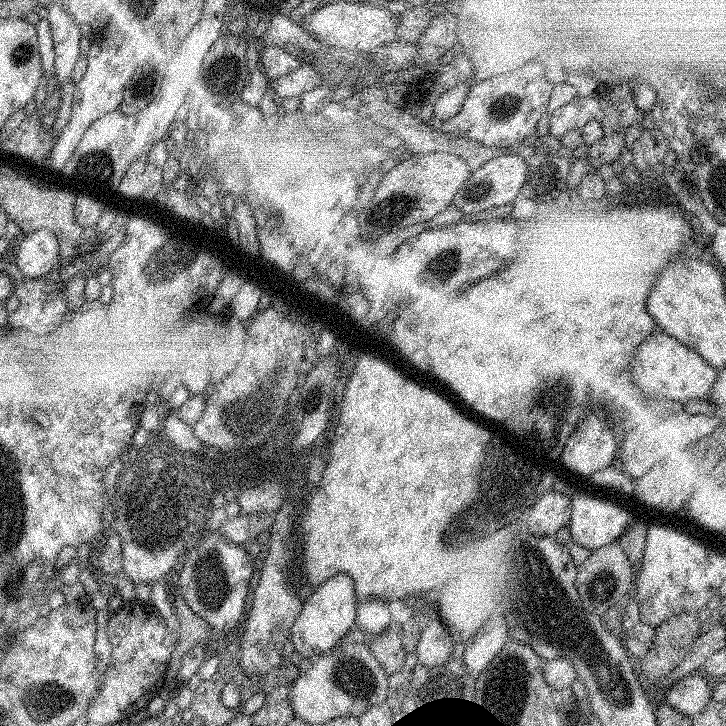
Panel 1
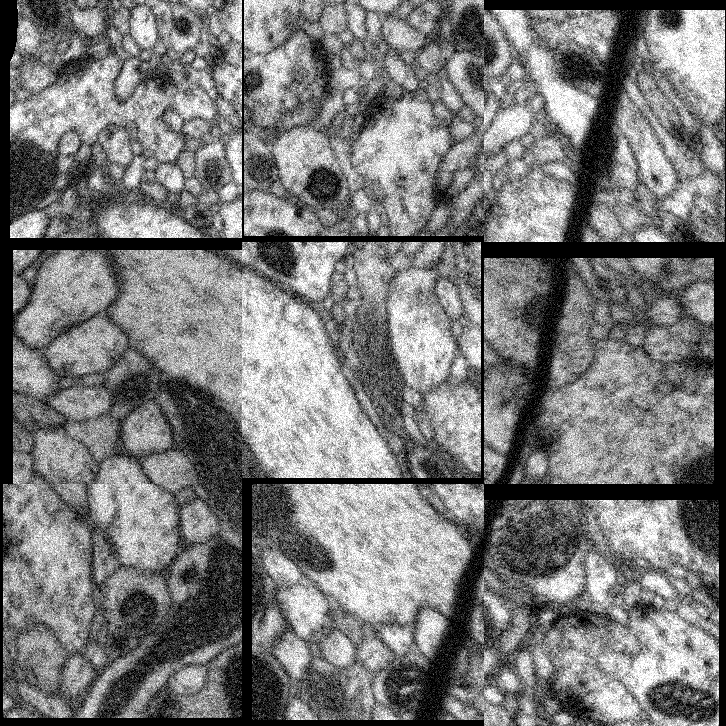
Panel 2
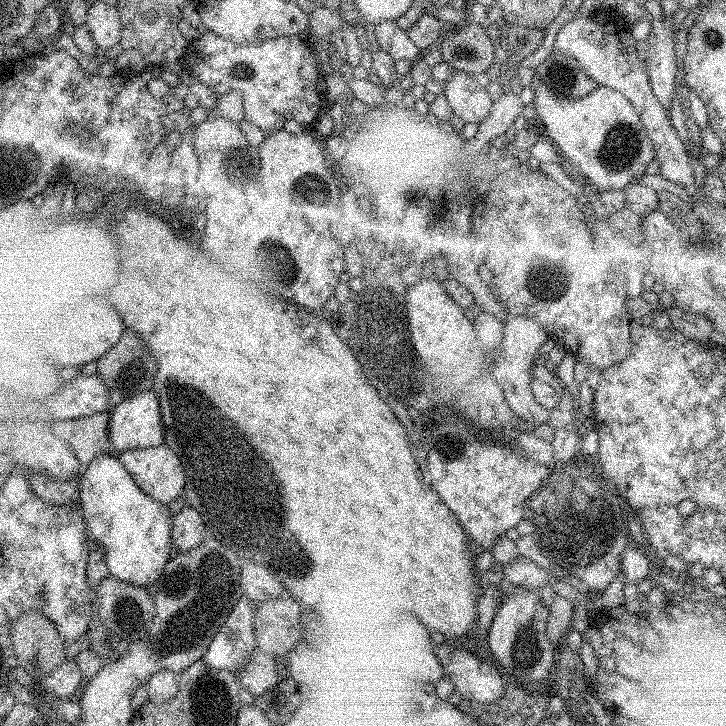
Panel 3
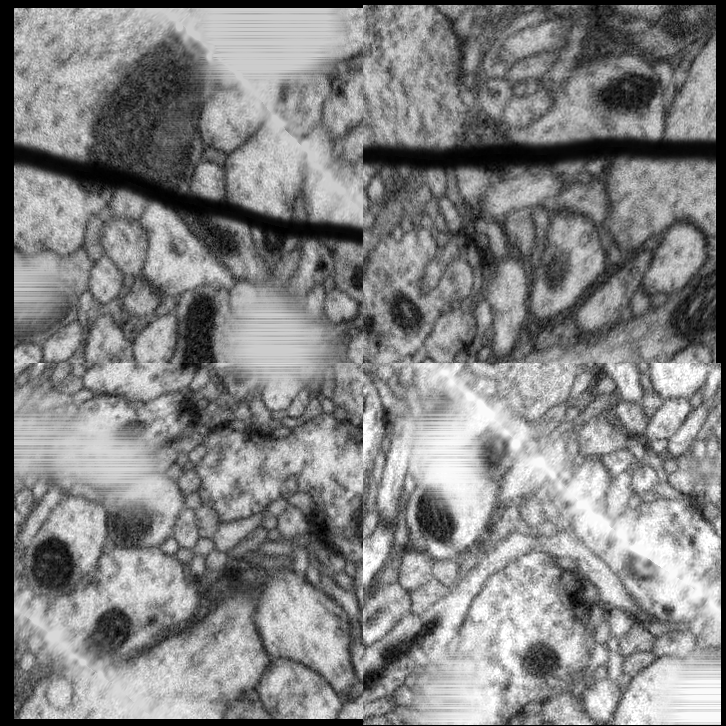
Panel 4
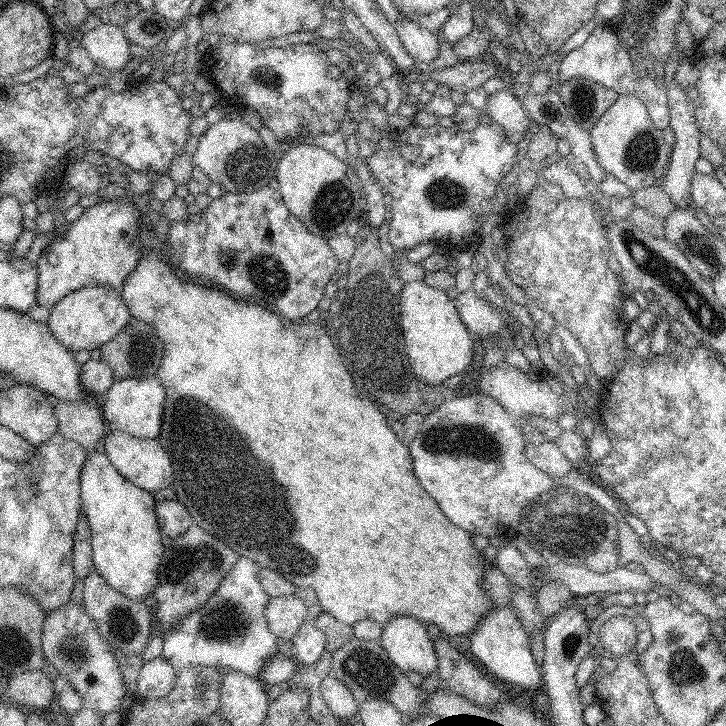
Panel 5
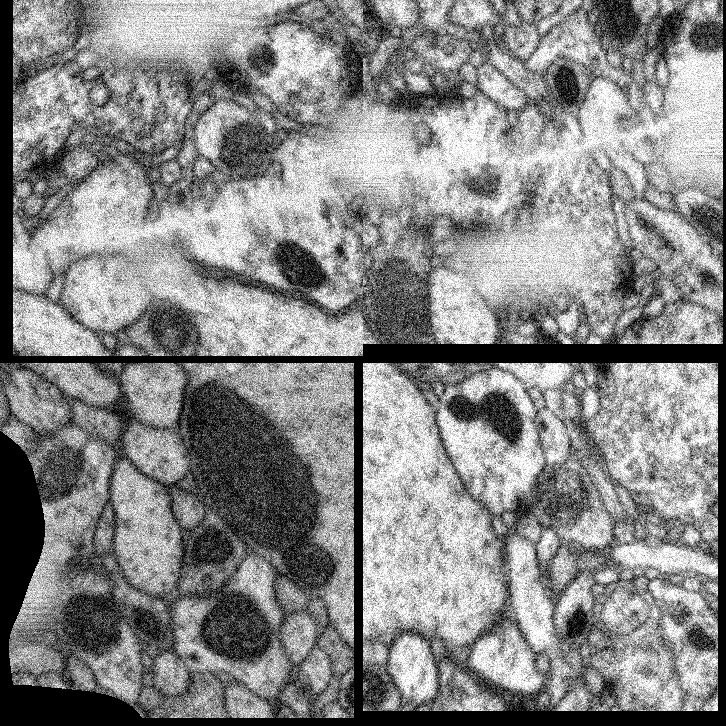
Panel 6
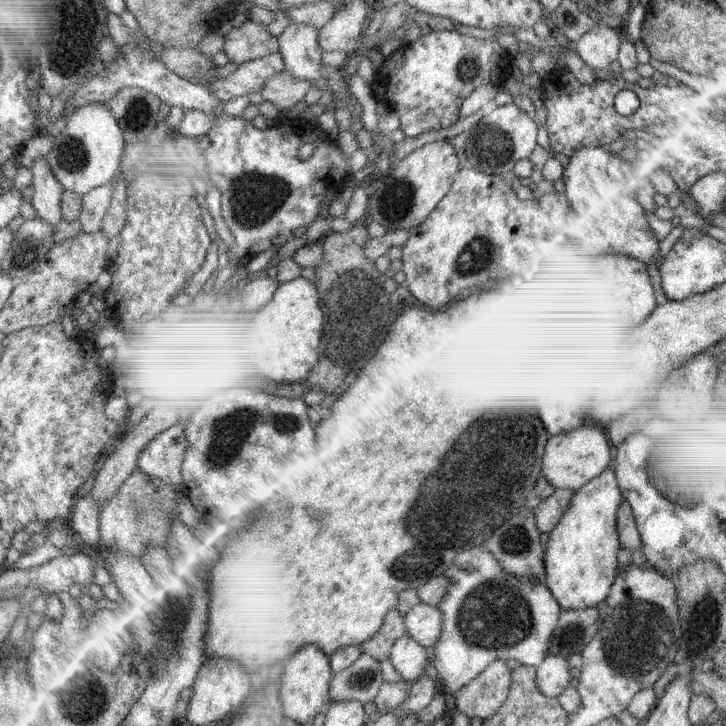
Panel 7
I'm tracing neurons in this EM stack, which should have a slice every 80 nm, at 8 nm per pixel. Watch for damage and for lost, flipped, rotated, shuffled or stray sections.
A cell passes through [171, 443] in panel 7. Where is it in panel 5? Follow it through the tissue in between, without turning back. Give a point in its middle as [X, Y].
[547, 459]

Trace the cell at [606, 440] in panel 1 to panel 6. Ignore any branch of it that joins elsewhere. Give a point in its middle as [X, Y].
[151, 392]

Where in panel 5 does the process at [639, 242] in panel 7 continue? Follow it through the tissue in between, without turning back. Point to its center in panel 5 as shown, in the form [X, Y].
[102, 248]

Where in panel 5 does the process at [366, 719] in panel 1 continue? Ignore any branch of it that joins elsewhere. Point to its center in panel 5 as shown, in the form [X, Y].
[340, 702]

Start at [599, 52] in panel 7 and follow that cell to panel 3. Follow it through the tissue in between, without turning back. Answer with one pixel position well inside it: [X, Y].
[103, 23]

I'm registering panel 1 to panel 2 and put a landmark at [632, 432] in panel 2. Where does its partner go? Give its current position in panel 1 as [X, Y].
[54, 410]

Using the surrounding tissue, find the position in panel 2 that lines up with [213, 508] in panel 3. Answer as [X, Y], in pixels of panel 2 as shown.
[222, 496]

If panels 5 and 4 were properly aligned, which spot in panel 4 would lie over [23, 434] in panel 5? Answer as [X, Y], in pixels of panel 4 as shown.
[352, 116]

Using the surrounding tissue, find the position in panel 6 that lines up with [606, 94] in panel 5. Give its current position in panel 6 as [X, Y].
[583, 70]

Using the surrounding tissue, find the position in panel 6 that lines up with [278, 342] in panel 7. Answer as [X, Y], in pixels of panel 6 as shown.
[469, 328]

